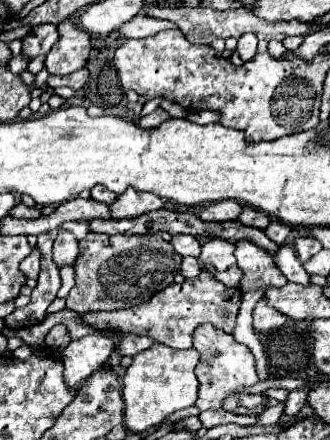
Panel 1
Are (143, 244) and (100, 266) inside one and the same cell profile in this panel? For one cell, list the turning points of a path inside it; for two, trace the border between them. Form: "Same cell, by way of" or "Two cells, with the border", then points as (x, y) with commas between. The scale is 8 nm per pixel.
Same cell, by way of (125, 264)

